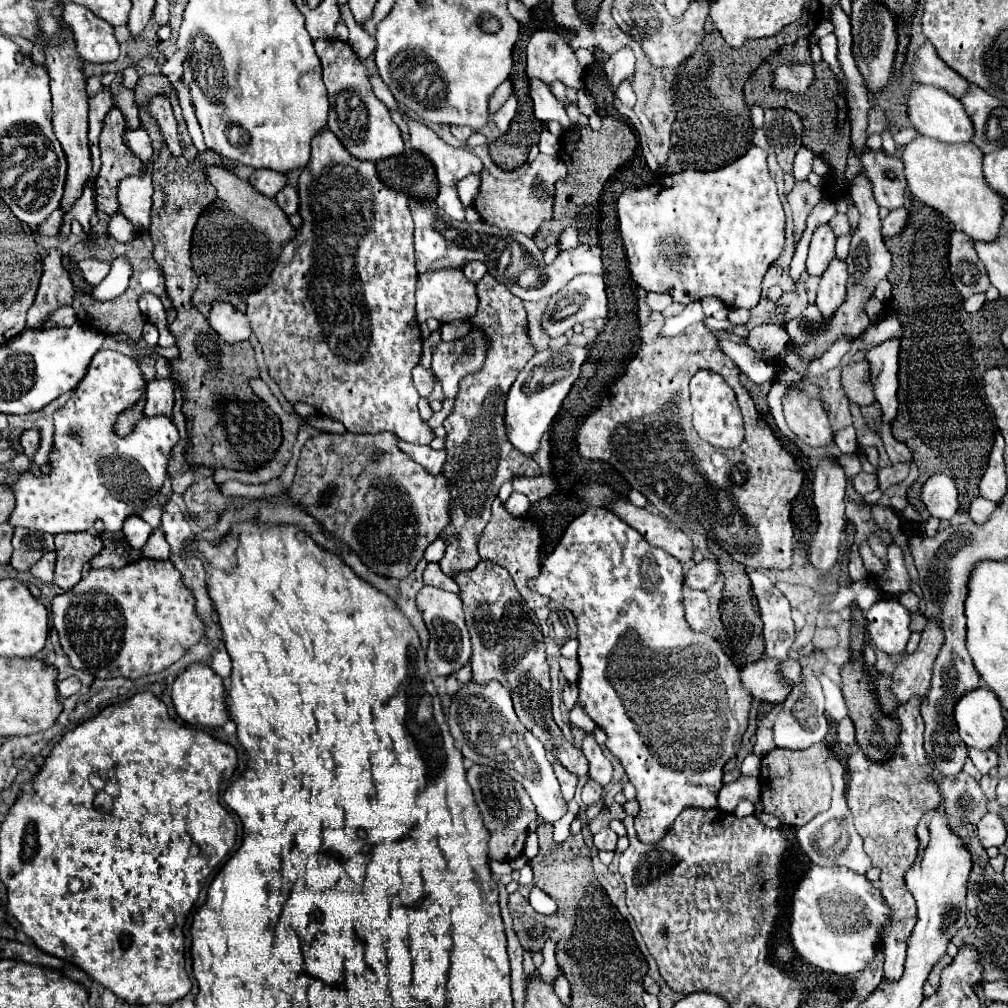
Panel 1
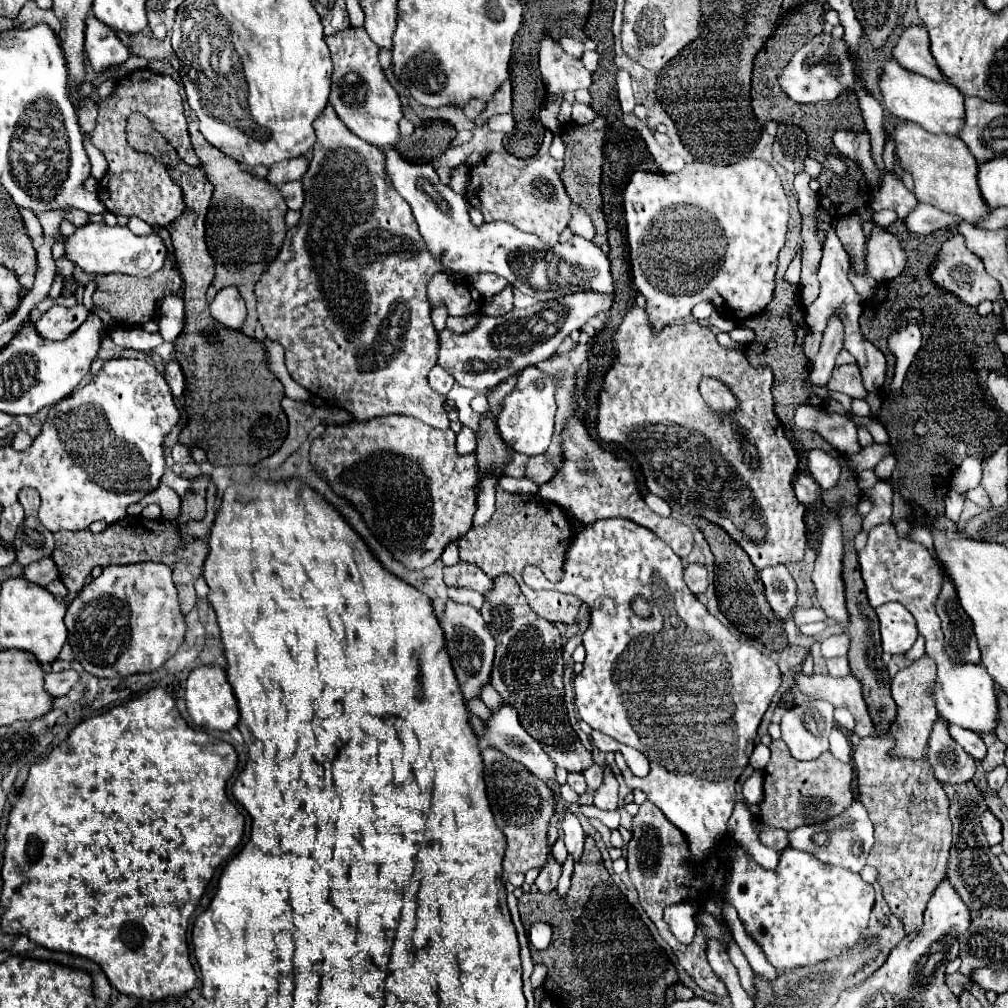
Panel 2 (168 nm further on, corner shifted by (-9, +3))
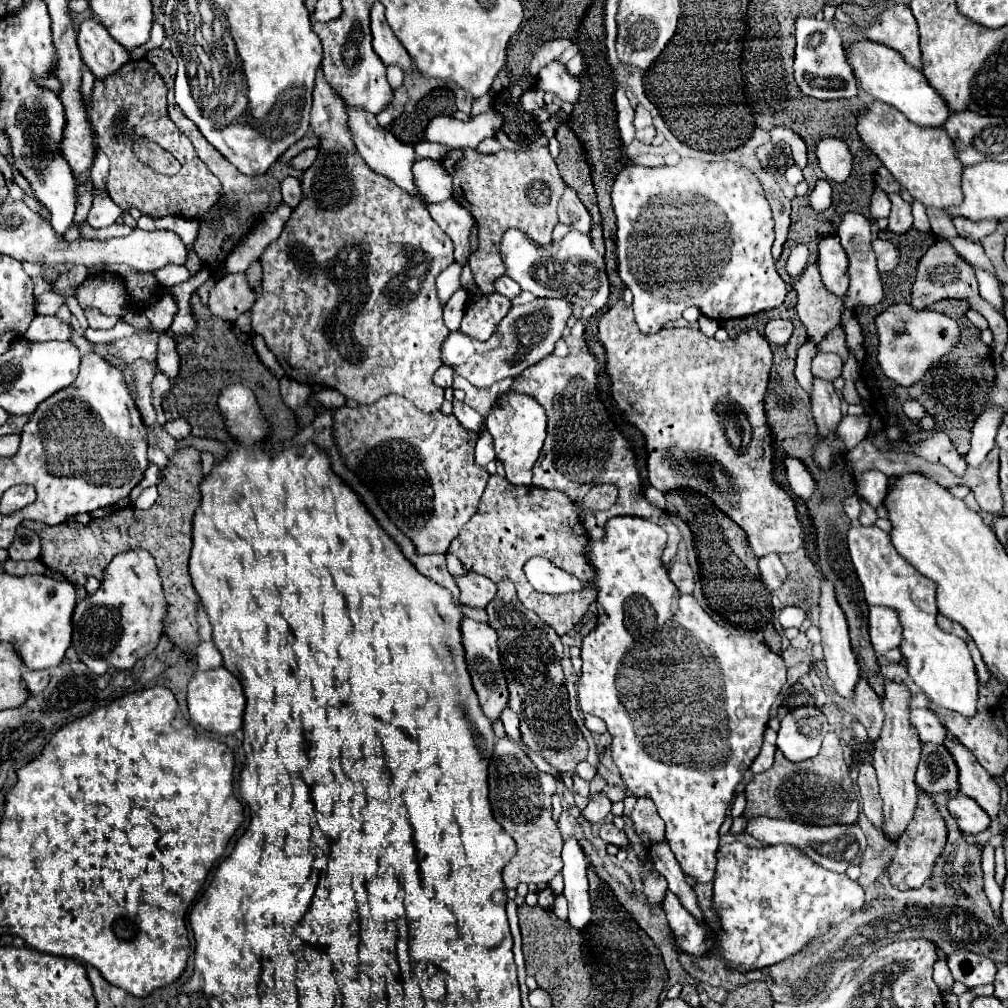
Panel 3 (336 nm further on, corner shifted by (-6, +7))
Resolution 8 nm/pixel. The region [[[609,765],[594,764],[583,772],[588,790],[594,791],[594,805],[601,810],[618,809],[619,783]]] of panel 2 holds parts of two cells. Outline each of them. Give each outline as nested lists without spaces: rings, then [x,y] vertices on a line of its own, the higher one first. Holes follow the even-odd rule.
[[[598,764],[591,765],[589,769],[586,769],[585,772],[583,772],[588,790],[592,789],[595,792],[596,789],[599,789],[599,786],[602,785],[603,774],[603,768]]]
[[[603,765],[603,781],[599,789],[594,792],[594,805],[601,810],[618,809],[619,783],[615,779],[614,772],[609,765]]]

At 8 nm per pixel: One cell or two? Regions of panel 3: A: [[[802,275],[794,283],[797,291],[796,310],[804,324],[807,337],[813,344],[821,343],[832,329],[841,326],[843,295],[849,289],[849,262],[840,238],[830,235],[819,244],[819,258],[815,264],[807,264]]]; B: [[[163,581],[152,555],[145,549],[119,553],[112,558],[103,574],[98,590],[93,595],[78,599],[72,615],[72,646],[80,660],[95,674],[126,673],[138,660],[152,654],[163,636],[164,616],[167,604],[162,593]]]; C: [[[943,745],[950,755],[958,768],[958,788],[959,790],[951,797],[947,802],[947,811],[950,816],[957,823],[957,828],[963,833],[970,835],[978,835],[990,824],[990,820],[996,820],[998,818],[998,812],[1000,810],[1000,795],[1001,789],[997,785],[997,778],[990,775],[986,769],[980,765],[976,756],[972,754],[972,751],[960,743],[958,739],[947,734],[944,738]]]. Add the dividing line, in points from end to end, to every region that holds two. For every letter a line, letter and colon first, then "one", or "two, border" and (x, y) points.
A: two, border (816, 263), (823, 284), (834, 294), (842, 298)
B: one
C: two, border (957, 791), (973, 798), (991, 818)

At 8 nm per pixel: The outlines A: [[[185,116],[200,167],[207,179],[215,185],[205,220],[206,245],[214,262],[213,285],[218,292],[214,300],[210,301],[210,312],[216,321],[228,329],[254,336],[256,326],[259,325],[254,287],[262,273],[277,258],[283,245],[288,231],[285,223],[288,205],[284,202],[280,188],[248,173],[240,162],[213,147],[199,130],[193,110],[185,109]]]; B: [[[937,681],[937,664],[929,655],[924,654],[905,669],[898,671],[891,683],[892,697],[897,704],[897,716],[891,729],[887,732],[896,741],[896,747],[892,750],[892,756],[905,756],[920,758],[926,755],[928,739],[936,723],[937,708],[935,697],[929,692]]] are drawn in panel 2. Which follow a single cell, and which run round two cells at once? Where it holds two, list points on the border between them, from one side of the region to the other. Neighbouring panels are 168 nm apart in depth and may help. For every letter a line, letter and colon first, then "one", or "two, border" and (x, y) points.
A: two, border (218, 292), (225, 286), (230, 285), (234, 286), (243, 298), (246, 316), (240, 329)
B: one

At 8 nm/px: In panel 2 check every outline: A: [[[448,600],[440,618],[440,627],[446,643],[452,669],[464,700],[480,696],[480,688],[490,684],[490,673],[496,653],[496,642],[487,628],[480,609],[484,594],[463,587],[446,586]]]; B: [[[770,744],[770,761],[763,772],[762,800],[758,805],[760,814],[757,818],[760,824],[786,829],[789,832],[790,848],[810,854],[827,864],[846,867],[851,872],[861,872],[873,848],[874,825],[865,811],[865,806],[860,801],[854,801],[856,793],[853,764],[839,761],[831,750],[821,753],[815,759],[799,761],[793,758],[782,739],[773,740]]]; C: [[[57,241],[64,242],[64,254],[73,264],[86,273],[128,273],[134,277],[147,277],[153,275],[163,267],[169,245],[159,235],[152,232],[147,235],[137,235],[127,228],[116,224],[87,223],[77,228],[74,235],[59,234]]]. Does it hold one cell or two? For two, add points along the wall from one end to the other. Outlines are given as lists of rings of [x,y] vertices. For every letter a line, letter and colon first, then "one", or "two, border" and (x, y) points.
A: two, border (448, 598), (470, 604), (479, 610)
B: two, border (853, 801), (839, 814), (831, 816), (822, 822), (803, 824), (787, 831)
C: one

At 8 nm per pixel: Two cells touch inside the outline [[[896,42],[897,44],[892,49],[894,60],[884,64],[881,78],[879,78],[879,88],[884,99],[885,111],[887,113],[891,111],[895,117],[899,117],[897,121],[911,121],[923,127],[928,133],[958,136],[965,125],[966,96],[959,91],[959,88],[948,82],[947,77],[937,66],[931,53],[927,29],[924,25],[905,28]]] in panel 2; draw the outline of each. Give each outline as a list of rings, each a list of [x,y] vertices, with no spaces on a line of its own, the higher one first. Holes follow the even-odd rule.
[[[924,25],[905,28],[896,42],[892,56],[901,67],[935,82],[948,81],[933,58],[928,31]]]
[[[898,61],[884,64],[879,78],[879,88],[884,99],[884,108],[891,111],[897,121],[911,121],[928,133],[958,136],[965,125],[966,96],[948,81],[935,82],[932,79],[907,71]]]

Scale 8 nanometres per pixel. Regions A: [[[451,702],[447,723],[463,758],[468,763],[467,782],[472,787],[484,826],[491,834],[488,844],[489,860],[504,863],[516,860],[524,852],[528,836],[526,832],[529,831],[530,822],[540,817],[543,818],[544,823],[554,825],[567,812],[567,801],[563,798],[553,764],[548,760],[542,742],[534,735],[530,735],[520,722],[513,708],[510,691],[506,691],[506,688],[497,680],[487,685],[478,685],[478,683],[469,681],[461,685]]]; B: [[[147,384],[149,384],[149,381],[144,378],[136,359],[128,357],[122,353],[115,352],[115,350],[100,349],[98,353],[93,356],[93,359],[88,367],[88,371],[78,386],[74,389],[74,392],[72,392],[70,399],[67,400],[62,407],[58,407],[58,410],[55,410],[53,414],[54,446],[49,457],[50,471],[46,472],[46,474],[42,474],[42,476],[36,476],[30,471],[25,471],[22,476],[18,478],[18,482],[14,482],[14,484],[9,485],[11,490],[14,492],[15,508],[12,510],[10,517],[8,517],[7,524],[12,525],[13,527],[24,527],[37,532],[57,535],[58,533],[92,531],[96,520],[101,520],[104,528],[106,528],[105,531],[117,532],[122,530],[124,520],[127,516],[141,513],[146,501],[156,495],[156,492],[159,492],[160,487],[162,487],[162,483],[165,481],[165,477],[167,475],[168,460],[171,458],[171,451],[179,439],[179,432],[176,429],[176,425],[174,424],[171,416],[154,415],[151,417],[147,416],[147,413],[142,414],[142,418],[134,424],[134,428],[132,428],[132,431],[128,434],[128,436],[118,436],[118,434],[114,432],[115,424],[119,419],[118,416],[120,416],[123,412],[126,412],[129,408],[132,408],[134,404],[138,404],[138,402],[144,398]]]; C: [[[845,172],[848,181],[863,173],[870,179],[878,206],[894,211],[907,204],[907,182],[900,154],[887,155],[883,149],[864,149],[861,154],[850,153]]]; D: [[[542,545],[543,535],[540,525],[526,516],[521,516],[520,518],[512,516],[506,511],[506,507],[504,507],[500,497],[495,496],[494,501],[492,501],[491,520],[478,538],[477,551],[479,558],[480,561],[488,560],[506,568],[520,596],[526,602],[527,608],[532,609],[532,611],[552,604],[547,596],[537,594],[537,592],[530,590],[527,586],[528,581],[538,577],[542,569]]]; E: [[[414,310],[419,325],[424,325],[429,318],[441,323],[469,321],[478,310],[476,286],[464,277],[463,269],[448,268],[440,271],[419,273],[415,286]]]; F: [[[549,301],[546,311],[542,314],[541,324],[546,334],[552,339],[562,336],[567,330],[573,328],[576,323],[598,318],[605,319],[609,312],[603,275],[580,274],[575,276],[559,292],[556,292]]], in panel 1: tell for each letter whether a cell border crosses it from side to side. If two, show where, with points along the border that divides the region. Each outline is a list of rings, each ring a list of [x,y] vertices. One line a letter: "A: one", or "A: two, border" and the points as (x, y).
A: two, border (468, 764), (476, 762), (490, 765), (511, 775), (529, 796), (538, 816)
B: one
C: one
D: one
E: one
F: one

